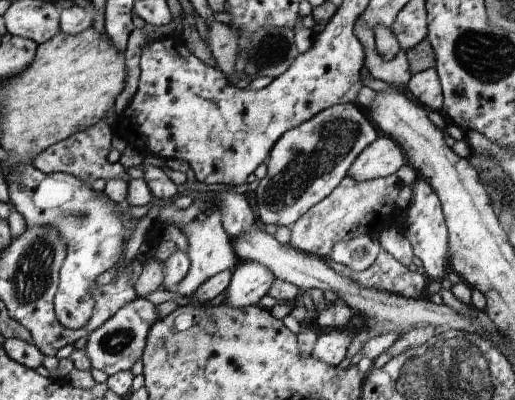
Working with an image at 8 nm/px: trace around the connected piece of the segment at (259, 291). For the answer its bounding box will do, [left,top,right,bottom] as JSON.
[219,260,275,308]

